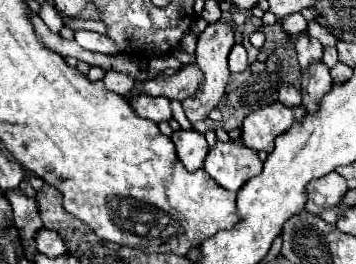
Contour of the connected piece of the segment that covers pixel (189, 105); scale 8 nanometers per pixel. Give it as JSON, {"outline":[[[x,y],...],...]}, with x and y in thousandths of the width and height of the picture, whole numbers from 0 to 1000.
{"outline":[[[612,76],[601,91],[584,91],[579,114],[562,129],[556,144],[556,174],[551,174],[551,242],[556,258],[573,273],[573,311],[562,318],[562,333],[551,341],[551,356],[528,379],[511,386],[511,409],[517,409],[517,432],[522,447],[551,470],[556,455],[579,455],[579,432],[590,417],[607,409],[612,379],[629,364],[635,348],[635,318],[646,303],[646,265],[640,265],[640,205],[657,174],[657,114],[652,114],[652,91],[635,83],[635,76]]]}

